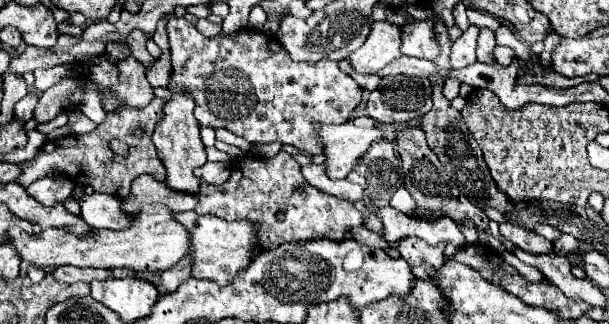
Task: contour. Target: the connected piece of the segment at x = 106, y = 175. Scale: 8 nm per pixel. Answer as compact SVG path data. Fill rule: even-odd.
M155 97L143 109L121 109L119 113L109 113L105 117L105 121L101 125L97 125L87 135L69 135L63 139L47 141L41 147L41 151L35 155L35 159L19 163L23 173L19 175L17 183L23 187L29 187L33 181L57 171L57 173L63 173L65 177L69 177L75 185L89 185L89 187L93 187L93 191L111 193L115 197L127 199L131 183L143 173L153 175L159 181L165 181L163 161L159 161L157 149L151 143L155 123L161 119L161 107L163 107L163 99ZM113 139L125 141L129 145L127 157L119 157L119 155L111 153L109 143Z

